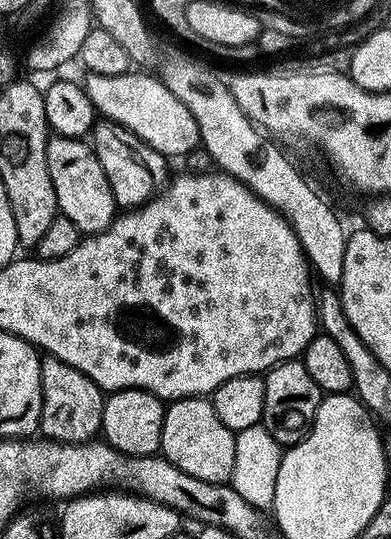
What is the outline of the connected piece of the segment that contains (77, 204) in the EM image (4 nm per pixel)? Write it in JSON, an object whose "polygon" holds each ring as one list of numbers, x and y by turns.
{"polygon":[[49,135,46,166,50,166,50,182,54,182,59,215,70,218,81,234,101,232,110,227,118,215,118,205,110,190,106,170,102,170,95,147,87,139]]}

